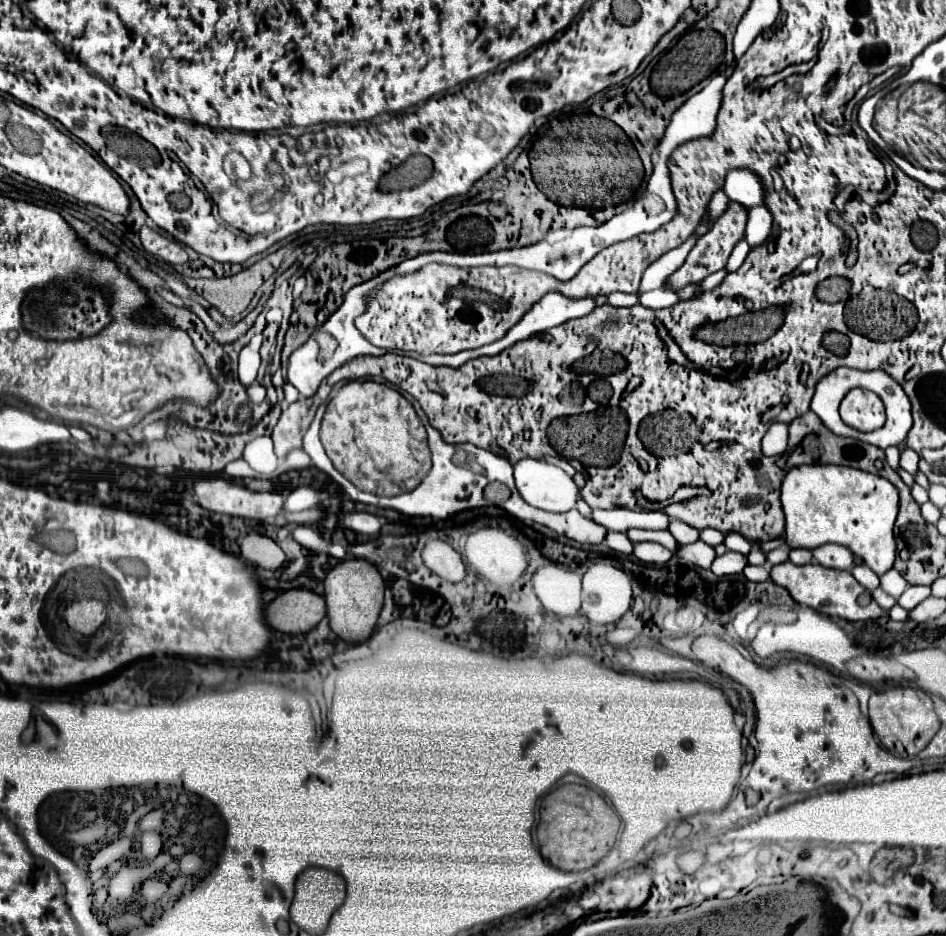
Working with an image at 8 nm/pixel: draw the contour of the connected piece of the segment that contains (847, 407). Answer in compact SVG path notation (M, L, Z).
M854 388L840 404L840 416L844 424L860 432L872 432L886 422L882 400L864 388Z

